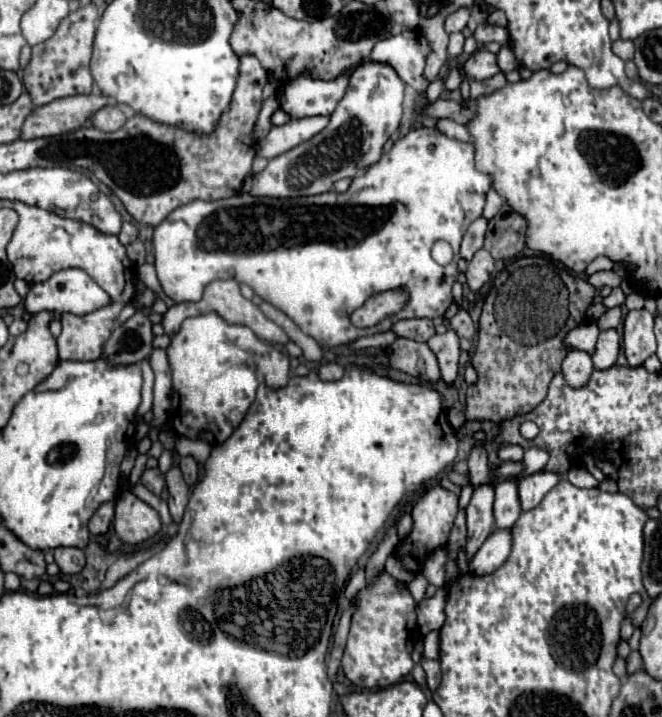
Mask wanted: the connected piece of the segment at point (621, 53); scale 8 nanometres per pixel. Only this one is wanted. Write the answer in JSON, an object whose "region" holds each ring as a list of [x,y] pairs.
{"region":[[[619,38],[617,42],[613,42],[613,52],[615,52],[621,60],[631,60],[631,58],[633,58],[633,42]]]}

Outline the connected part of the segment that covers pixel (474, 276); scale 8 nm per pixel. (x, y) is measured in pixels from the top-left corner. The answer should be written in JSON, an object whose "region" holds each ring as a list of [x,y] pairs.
{"region":[[[481,248],[481,250],[473,256],[473,260],[469,262],[469,266],[467,266],[467,272],[465,272],[465,276],[467,276],[467,286],[469,286],[471,290],[479,290],[479,288],[489,280],[489,276],[491,276],[493,270],[495,270],[495,260],[493,260],[493,256],[491,256],[485,248]]]}

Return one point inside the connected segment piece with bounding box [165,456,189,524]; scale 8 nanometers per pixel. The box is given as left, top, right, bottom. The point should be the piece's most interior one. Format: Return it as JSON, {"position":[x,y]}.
{"position":[178,492]}

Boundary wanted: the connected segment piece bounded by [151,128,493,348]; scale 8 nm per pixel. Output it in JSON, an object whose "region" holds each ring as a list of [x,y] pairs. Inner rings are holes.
{"region":[[[417,128],[397,140],[391,152],[367,170],[367,188],[347,196],[325,192],[319,196],[275,200],[253,198],[239,194],[227,200],[193,200],[173,210],[165,222],[153,230],[155,270],[163,292],[173,302],[201,300],[205,284],[219,278],[233,278],[253,288],[257,296],[271,302],[277,310],[285,312],[305,334],[313,336],[323,348],[343,346],[359,336],[385,332],[403,318],[439,318],[451,306],[451,286],[455,284],[459,240],[469,224],[483,214],[485,194],[493,178],[475,166],[475,146],[447,138],[437,128]],[[437,240],[449,240],[455,258],[445,268],[433,262],[431,246]],[[405,288],[409,292],[407,304],[401,312],[387,316],[373,328],[356,328],[351,324],[351,314],[363,306],[365,300],[377,292]]]}

